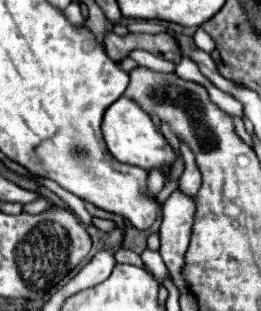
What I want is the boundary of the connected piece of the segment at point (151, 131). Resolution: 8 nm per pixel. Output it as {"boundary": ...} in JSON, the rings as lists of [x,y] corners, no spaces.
{"boundary":[[[119,98],[119,100],[115,100],[115,104],[111,104],[105,110],[103,120],[101,120],[101,132],[103,132],[103,138],[107,142],[109,152],[121,162],[135,164],[135,166],[141,166],[145,170],[165,168],[165,162],[167,162],[167,166],[171,166],[171,162],[173,162],[173,150],[169,148],[167,140],[163,138],[163,134],[153,124],[151,116],[145,114],[129,98]]]}

